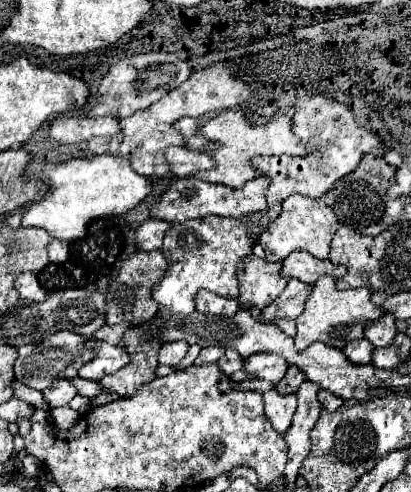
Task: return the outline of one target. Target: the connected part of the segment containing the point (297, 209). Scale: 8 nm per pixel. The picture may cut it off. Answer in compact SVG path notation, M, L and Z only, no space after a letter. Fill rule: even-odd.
M294 193L282 203L282 213L278 215L278 219L266 225L258 241L262 243L268 261L282 261L288 257L288 253L298 251L298 249L306 249L320 259L328 259L330 241L334 233L338 231L338 227L340 223L336 219L336 213L328 205L324 205L322 199L312 199L312 197Z

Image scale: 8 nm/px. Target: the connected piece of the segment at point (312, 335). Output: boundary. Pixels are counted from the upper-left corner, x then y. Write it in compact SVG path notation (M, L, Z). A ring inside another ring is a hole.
M330 275L320 277L314 283L312 297L306 301L304 313L296 319L296 349L306 349L314 341L322 341L328 347L344 349L346 343L354 339L362 339L364 325L374 323L384 315L384 309L372 303L372 289L360 287L360 289L336 289L336 279Z

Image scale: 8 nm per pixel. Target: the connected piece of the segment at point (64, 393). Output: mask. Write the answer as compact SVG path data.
M58 379L54 385L44 389L44 397L52 409L60 407L60 405L68 405L70 399L74 399L76 395L78 395L78 391L72 385L72 381L68 381L68 379Z

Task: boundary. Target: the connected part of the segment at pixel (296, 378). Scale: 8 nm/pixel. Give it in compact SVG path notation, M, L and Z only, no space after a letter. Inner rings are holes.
M290 365L288 367L288 373L280 379L280 383L276 383L276 391L280 395L290 395L290 393L296 393L300 383L306 379L306 375L296 367L296 365Z

